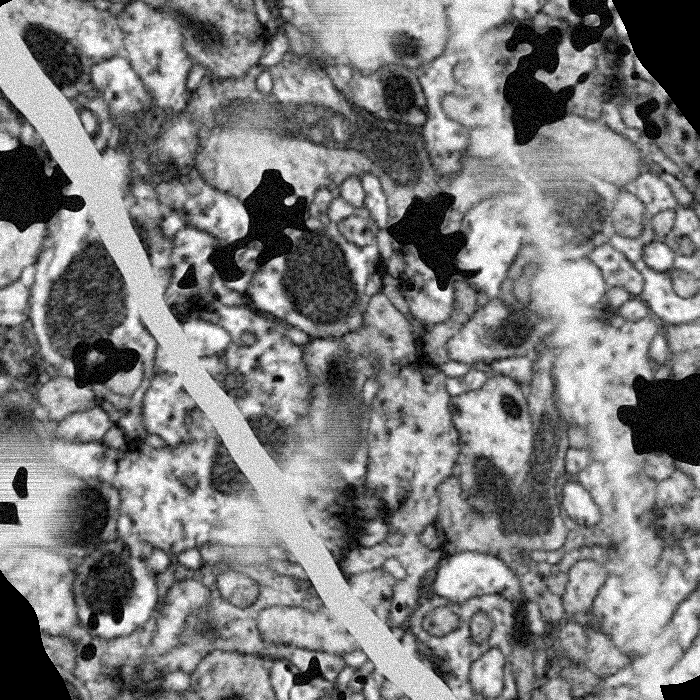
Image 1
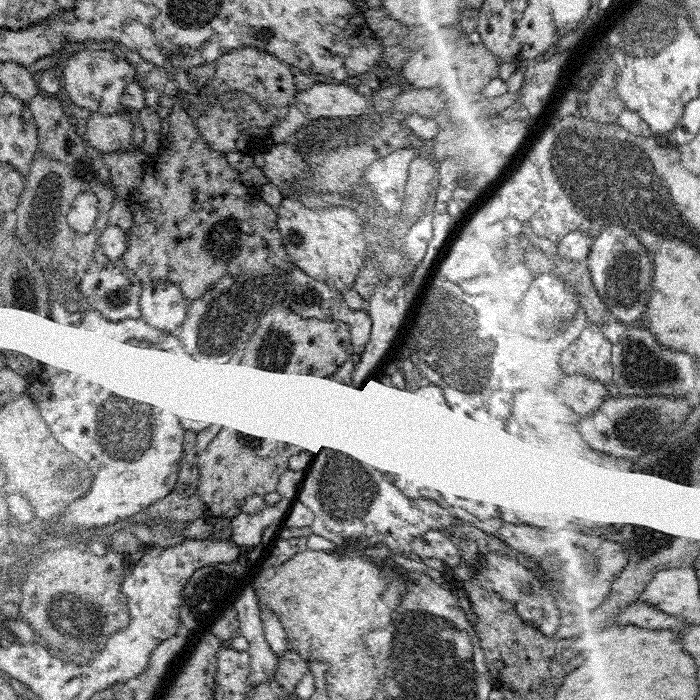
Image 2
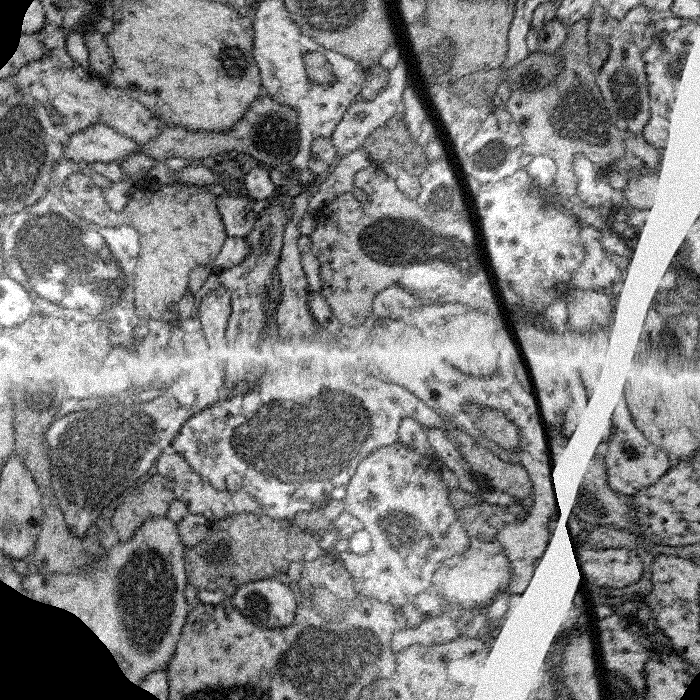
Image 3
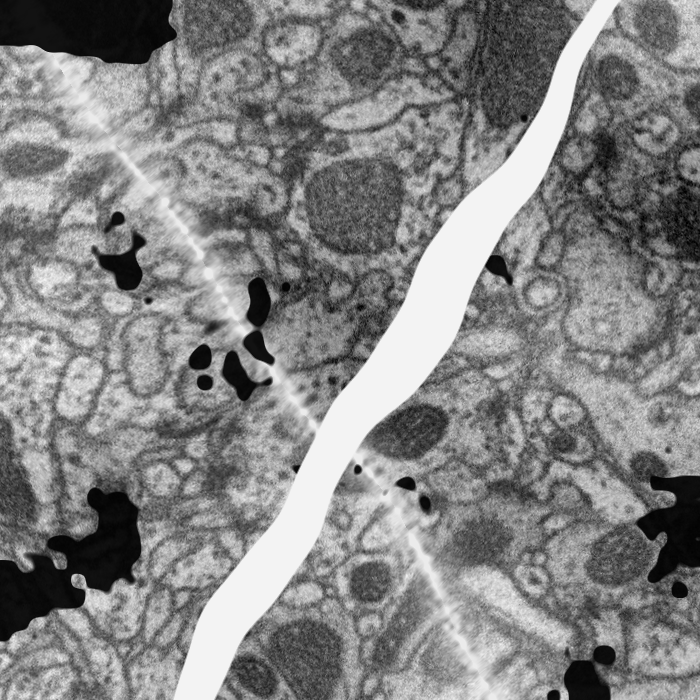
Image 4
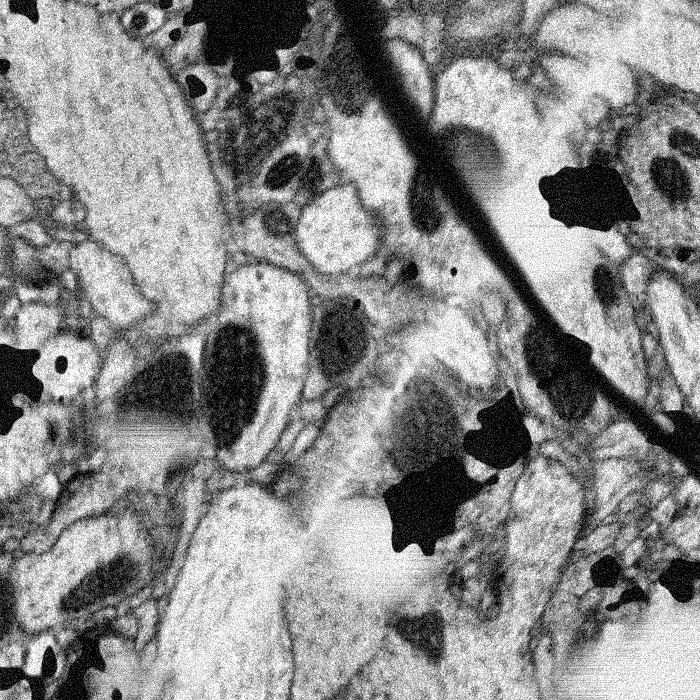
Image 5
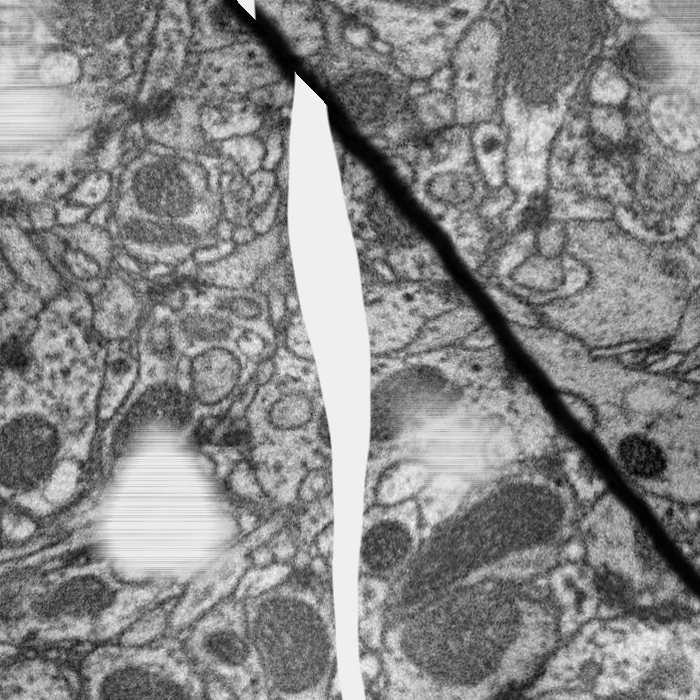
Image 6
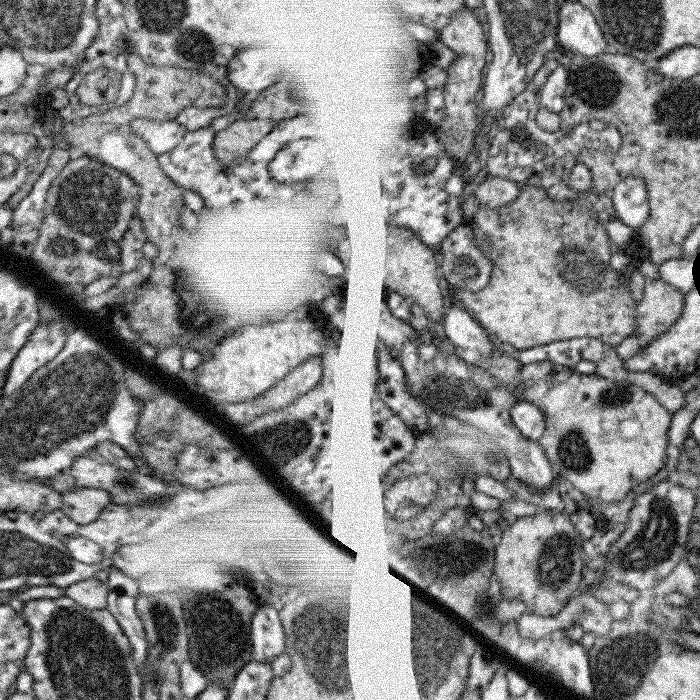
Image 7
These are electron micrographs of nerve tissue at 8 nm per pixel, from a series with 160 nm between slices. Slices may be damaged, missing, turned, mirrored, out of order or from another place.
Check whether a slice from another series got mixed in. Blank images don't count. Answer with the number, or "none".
5

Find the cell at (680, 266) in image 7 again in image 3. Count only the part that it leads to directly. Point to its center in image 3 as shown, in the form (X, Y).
(102, 142)

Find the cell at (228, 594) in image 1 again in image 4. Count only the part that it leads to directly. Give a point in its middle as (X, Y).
(246, 193)

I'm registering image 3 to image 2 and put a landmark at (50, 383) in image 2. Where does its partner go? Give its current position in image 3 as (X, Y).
(500, 91)

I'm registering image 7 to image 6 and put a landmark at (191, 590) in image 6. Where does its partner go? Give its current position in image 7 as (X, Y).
(123, 563)

